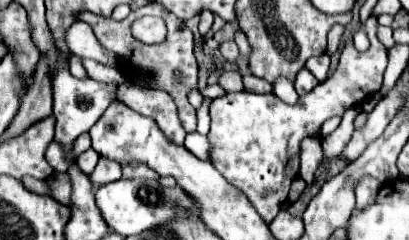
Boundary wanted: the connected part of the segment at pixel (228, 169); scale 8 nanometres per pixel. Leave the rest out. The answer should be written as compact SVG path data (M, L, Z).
M376 17L358 23L356 31L366 31L370 39L370 49L360 53L356 51L352 37L346 39L338 69L324 83L318 83L308 95L302 95L298 105L286 105L276 95L258 95L246 89L236 93L224 93L210 103L210 161L232 185L246 193L246 197L266 223L276 217L280 205L288 197L292 179L298 175L300 141L304 137L320 135L320 125L326 119L364 103L368 95L374 95L382 87L388 51L376 39L376 25Z

